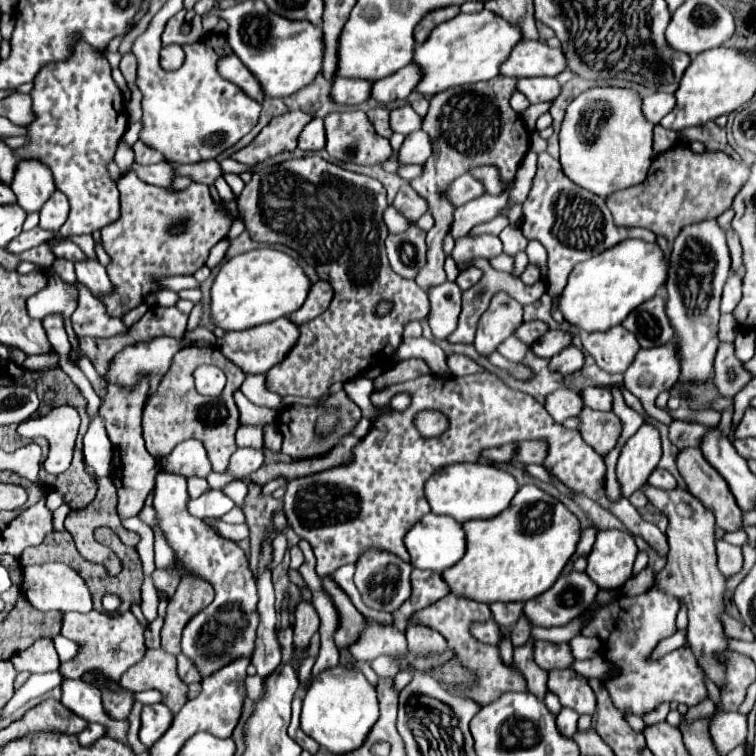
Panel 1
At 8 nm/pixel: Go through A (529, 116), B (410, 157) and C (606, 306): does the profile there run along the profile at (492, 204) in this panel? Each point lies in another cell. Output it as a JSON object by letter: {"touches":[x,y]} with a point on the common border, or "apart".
{"A":"apart","B":"apart","C":"apart"}

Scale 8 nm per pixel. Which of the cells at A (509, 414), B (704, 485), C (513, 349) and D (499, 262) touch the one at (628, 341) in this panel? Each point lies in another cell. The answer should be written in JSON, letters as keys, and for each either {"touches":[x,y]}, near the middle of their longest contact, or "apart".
{"A":"apart","B":"apart","C":"apart","D":"apart"}

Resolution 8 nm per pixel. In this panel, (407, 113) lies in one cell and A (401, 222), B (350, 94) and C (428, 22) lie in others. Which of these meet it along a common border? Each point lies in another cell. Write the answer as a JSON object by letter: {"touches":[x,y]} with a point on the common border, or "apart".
{"A":"apart","B":"apart","C":"apart"}

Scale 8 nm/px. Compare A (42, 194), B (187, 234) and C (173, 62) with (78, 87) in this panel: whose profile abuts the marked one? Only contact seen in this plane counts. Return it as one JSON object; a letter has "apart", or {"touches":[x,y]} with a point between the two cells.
{"A":{"touches":[44,165]},"B":{"touches":[120,208]},"C":"apart"}

